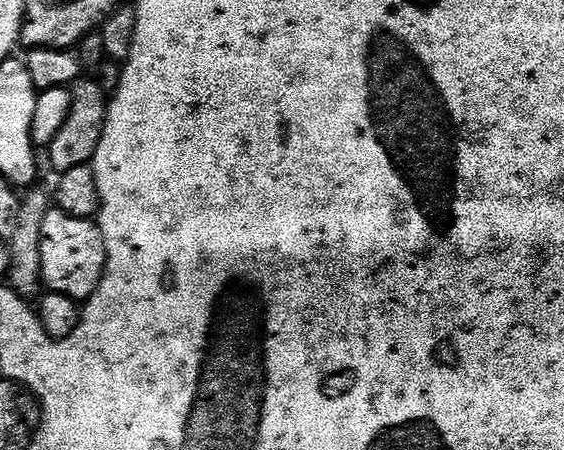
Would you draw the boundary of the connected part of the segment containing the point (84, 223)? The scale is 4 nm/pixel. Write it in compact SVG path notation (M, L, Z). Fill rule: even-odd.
M51 208L51 210L49 210L49 212L44 216L44 228L42 229L42 235L40 236L40 260L42 261L42 281L51 291L53 291L53 293L63 294L64 296L68 296L75 300L89 300L94 293L98 291L98 286L102 283L102 274L106 271L106 245L104 244L102 229L98 227L97 221L89 218L68 216L60 209Z

